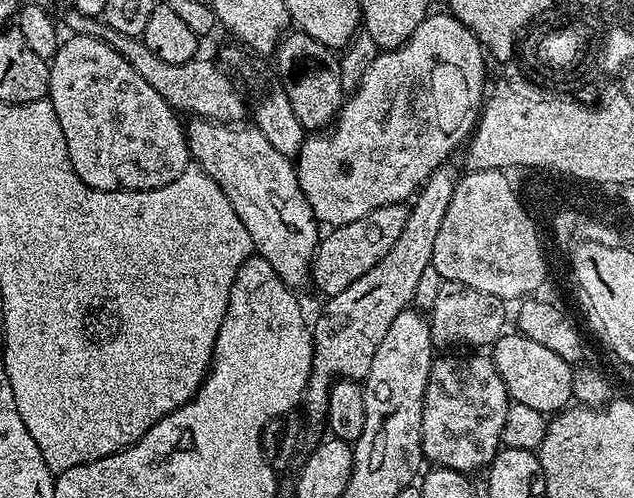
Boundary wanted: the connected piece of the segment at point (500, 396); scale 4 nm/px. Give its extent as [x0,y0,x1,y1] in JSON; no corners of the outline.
[421,356,510,475]

